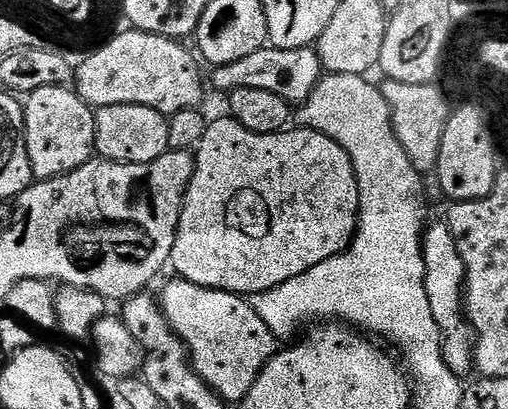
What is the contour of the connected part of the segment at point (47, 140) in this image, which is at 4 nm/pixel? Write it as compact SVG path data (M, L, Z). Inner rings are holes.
M43 84L28 95L25 107L25 147L33 165L33 177L59 178L94 157L95 114L76 89Z

